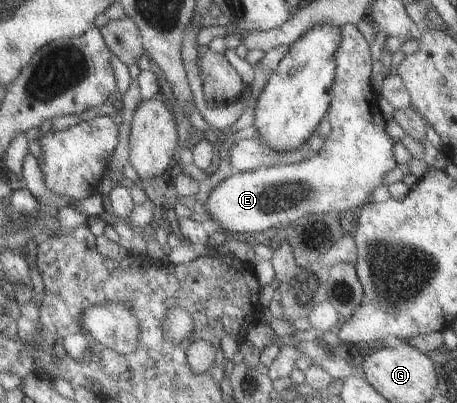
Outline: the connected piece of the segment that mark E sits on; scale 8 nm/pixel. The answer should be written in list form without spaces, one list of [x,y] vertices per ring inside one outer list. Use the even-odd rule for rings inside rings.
[[[354,24],[340,28],[341,40],[335,53],[335,74],[332,84],[332,102],[325,116],[331,124],[331,134],[324,138],[318,153],[296,163],[282,163],[270,167],[258,166],[245,172],[233,173],[222,180],[210,192],[204,208],[226,233],[248,232],[250,236],[267,228],[297,225],[307,214],[341,212],[352,217],[365,203],[371,201],[371,193],[400,161],[396,151],[400,142],[385,131],[387,122],[378,107],[378,99],[371,84],[372,56],[370,44],[361,36]]]

